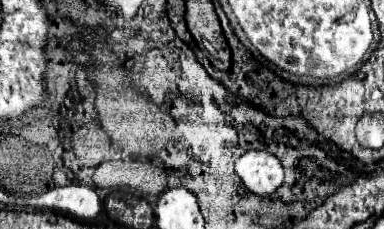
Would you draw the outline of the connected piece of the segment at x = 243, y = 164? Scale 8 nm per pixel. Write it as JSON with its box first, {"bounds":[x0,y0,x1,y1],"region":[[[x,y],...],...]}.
{"bounds":[235,150,283,196],"region":[[[249,150],[235,162],[235,172],[247,190],[267,196],[283,184],[283,166],[277,156],[265,150]]]}

